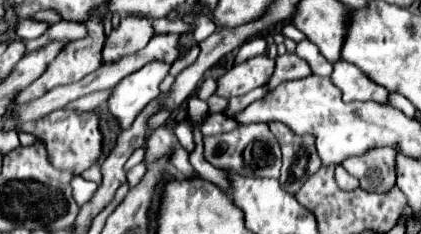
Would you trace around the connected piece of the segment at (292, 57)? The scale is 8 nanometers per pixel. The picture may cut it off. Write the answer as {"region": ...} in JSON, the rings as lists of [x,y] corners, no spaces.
{"region":[[[285,53],[276,58],[275,73],[271,75],[271,81],[267,83],[269,89],[275,89],[283,81],[293,81],[293,79],[303,79],[309,77],[313,71],[309,64],[297,57],[295,54]]]}

